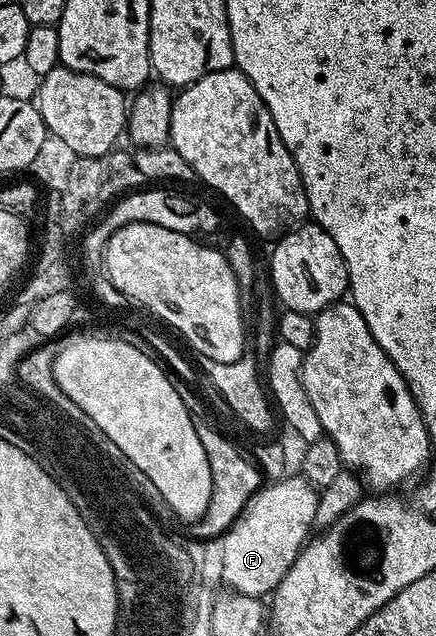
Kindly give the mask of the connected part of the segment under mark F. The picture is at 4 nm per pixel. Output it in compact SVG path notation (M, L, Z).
M286 475L278 481L266 484L257 490L243 507L232 527L220 538L221 544L221 577L228 588L235 593L258 599L272 594L277 584L284 579L287 571L295 563L303 546L310 540L309 528L314 528L317 520L318 490L300 475Z

